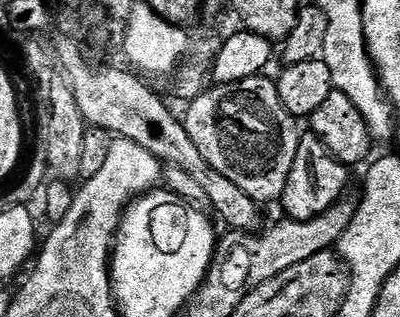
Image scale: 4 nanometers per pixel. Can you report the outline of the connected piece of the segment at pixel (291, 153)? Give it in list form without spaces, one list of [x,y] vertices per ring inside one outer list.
[[[258,76],[239,80],[235,84],[214,85],[213,90],[206,89],[188,103],[189,111],[183,114],[185,130],[195,140],[195,148],[203,152],[203,160],[215,168],[215,172],[223,172],[227,180],[239,184],[247,196],[251,196],[258,204],[276,203],[287,184],[287,176],[291,176],[291,164],[295,164],[295,152],[299,148],[302,131],[297,130],[298,119],[293,118],[283,108],[283,100],[279,100],[277,83],[272,77]]]

